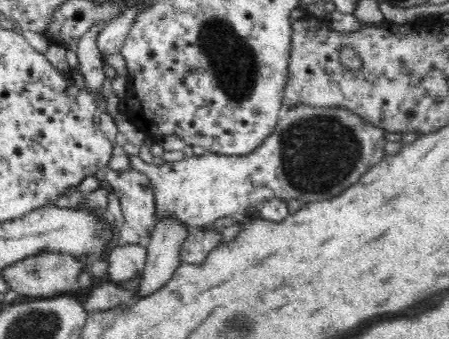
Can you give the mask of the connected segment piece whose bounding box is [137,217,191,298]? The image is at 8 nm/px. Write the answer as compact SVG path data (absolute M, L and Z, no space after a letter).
M162 217L157 222L146 246L146 262L137 287L141 298L158 292L172 278L182 263L179 258L181 245L190 230L174 217Z

